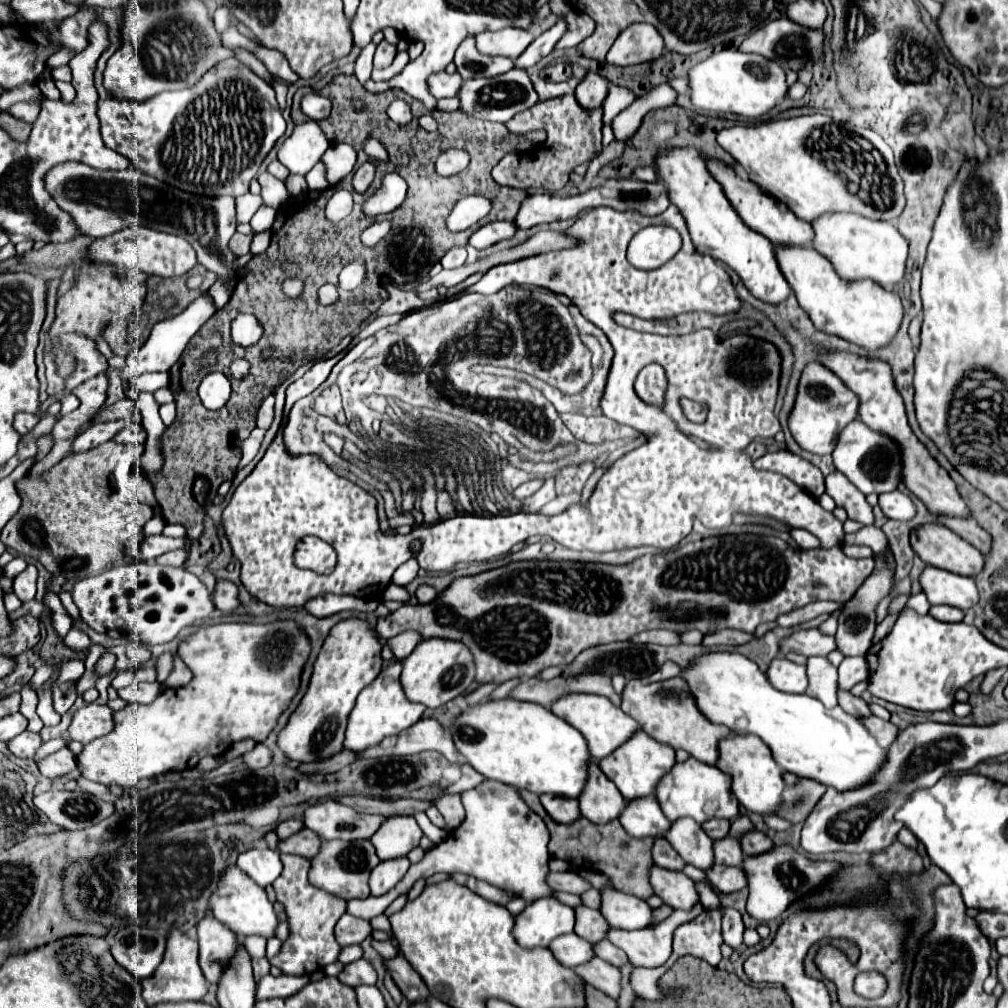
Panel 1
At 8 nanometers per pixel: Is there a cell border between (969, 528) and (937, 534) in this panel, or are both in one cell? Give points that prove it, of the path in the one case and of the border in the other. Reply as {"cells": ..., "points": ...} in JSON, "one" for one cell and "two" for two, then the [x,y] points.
{"cells":"two","points":[[938,523],[943,524],[952,532],[964,538],[966,542],[970,542],[974,548],[977,548],[985,555]]}

